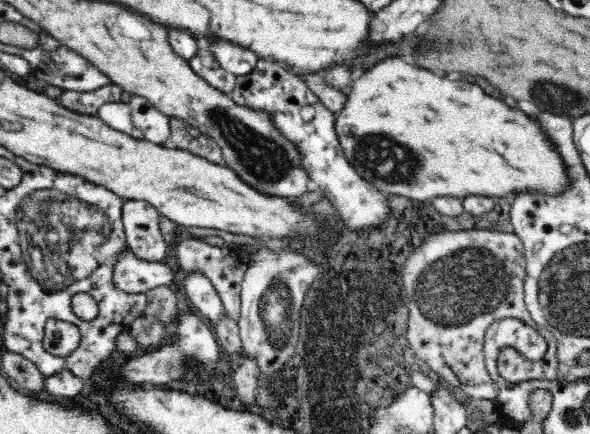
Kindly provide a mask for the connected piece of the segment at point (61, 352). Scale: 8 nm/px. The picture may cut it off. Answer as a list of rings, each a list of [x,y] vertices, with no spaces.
[[[49,323],[44,330],[44,348],[53,356],[68,358],[79,347],[80,331],[72,324]]]

